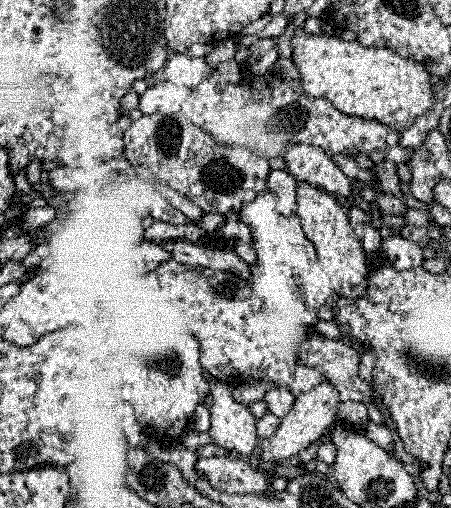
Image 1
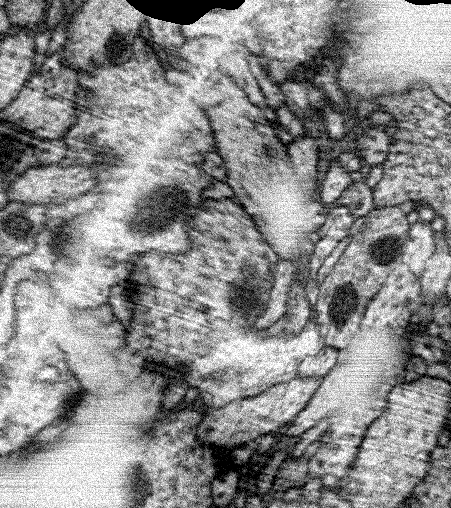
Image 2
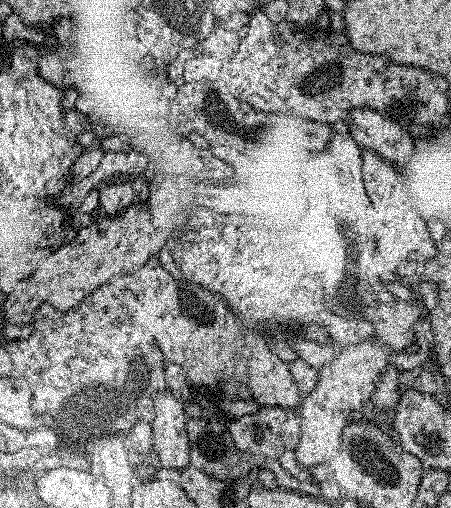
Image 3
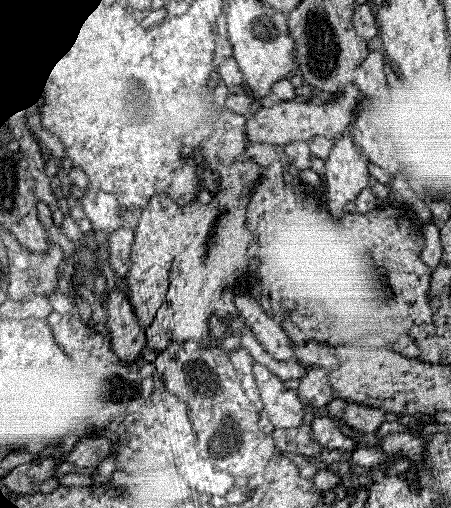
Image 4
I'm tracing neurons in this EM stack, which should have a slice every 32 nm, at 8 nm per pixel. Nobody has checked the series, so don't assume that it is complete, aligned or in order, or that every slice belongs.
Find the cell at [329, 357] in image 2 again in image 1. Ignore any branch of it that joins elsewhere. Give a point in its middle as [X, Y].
[279, 182]

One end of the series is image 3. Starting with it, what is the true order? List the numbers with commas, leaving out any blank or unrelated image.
3, 4, 1, 2

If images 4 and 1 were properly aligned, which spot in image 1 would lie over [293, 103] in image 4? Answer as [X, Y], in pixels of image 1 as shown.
[312, 444]

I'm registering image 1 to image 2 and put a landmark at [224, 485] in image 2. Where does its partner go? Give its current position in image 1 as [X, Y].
[401, 254]

